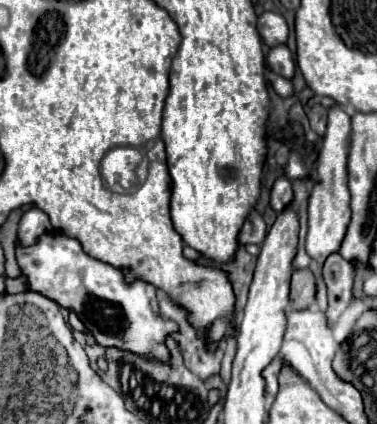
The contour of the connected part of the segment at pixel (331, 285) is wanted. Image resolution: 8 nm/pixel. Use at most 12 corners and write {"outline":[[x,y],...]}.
{"outline":[[330,254],[322,266],[328,324],[352,300],[354,264]]}

